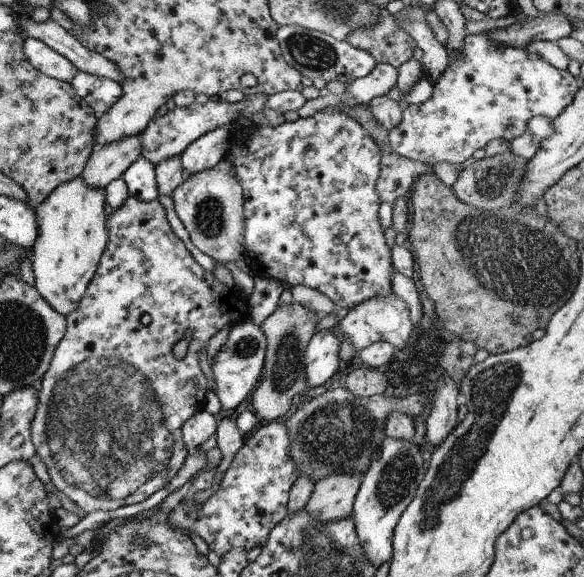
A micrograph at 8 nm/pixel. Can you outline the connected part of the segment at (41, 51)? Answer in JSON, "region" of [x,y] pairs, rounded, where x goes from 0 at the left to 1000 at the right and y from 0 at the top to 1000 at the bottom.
{"region":[[[41,62],[38,92],[43,106],[62,123],[106,142],[123,142],[130,120],[106,95],[89,88],[82,78],[50,62]]]}

